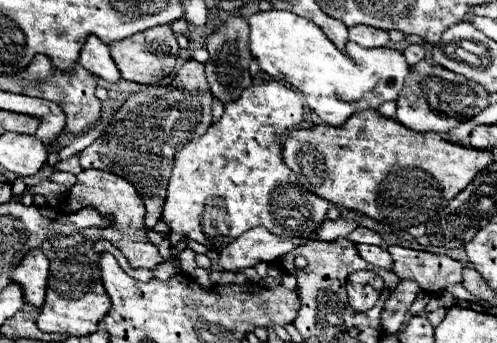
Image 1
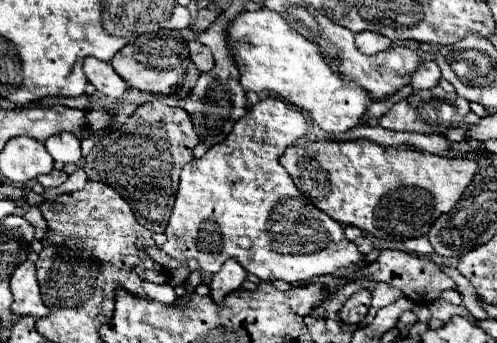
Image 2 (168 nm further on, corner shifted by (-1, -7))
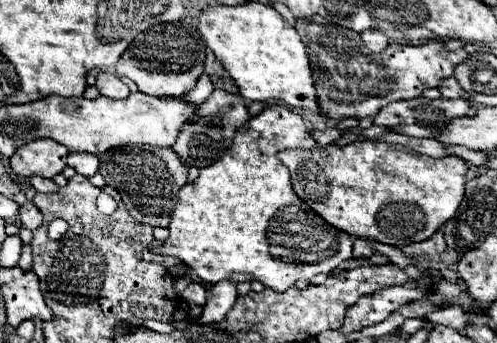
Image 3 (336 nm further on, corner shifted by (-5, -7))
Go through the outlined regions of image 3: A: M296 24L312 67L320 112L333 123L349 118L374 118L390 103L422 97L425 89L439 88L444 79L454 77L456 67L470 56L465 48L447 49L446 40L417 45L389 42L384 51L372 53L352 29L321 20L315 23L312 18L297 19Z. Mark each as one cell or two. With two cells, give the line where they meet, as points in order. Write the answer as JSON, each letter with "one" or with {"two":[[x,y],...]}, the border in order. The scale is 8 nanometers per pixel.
{"A":"one"}

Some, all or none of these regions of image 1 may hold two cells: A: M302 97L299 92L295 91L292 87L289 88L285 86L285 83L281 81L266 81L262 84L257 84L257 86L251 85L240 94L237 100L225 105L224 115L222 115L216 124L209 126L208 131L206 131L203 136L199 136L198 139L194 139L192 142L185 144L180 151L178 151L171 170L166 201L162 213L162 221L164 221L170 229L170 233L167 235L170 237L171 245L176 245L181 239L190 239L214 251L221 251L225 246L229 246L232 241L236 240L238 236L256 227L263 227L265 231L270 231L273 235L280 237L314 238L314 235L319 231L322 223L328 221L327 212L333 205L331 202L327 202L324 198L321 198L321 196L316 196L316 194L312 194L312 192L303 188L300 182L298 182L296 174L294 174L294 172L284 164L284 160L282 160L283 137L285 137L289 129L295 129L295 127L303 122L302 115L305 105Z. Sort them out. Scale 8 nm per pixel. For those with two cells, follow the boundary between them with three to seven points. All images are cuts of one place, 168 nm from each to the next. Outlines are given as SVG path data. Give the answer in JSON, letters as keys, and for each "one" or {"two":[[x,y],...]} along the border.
{"A":"one"}

